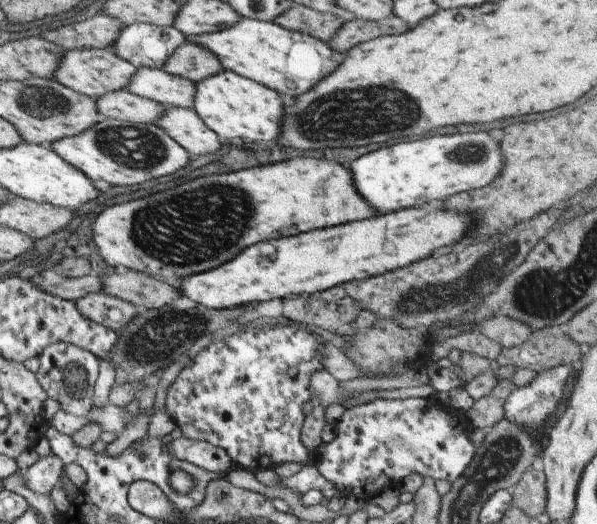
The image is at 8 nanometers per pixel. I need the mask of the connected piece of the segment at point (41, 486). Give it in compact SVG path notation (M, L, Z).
M51 452L45 457L40 457L24 472L25 483L37 493L49 494L59 481L64 466L61 458Z

